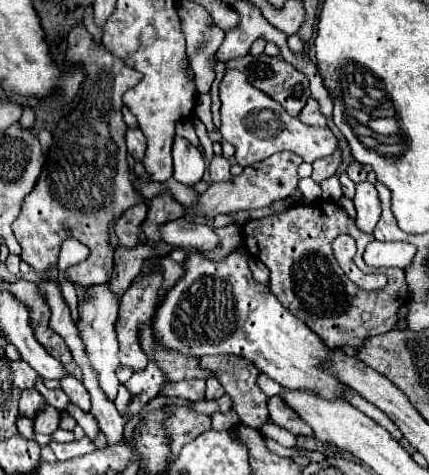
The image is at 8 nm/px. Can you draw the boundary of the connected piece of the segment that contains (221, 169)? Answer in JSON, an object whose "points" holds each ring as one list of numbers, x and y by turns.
{"points":[[217,155,211,165,209,165,209,173,211,173,211,181,213,183,221,183,221,181,231,181,231,165,223,155]]}

